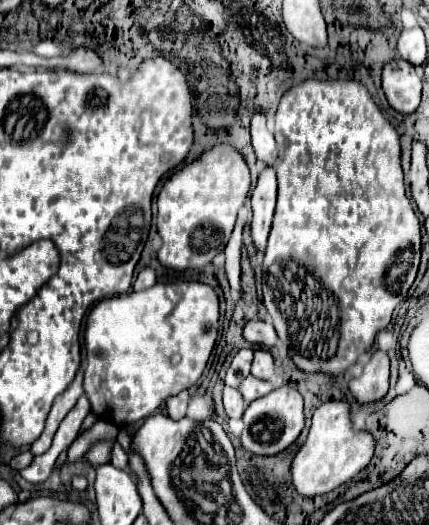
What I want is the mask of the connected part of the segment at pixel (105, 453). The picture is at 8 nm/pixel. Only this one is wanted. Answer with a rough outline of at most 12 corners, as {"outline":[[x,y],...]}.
{"outline":[[97,442],[85,456],[91,464],[111,458],[113,442]]}

